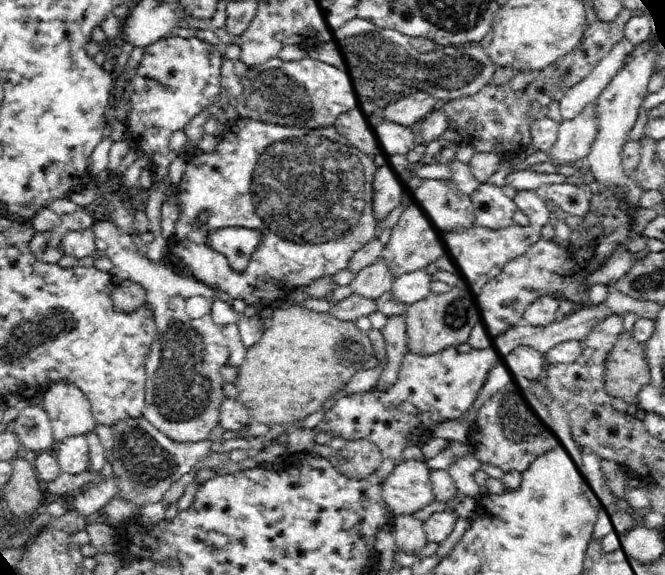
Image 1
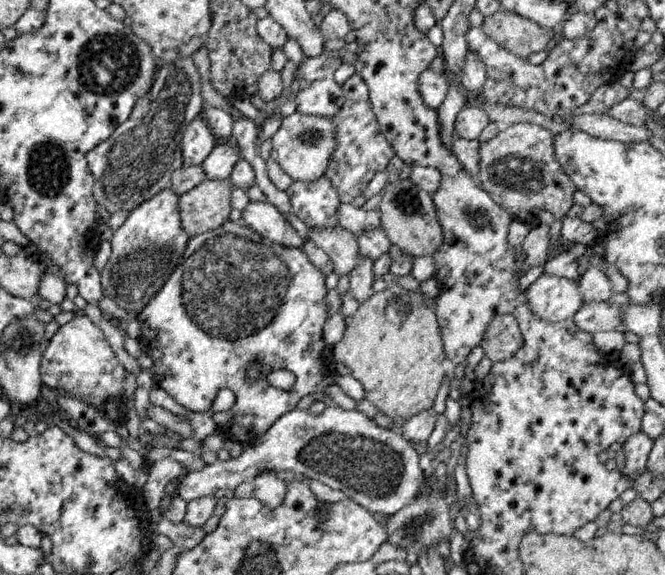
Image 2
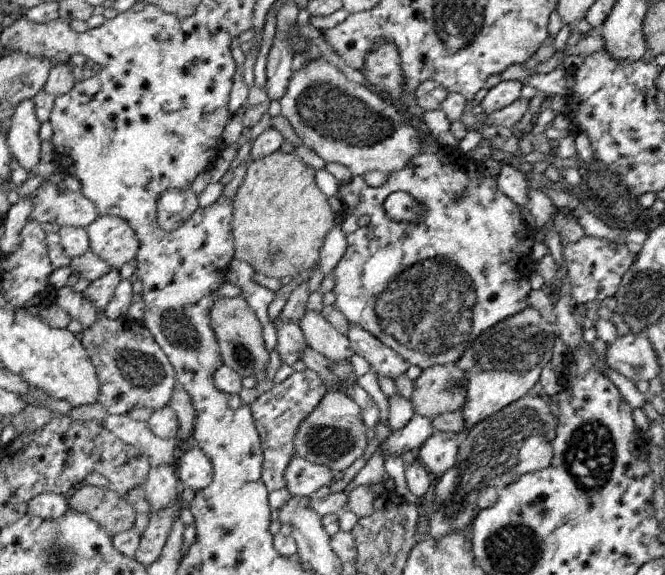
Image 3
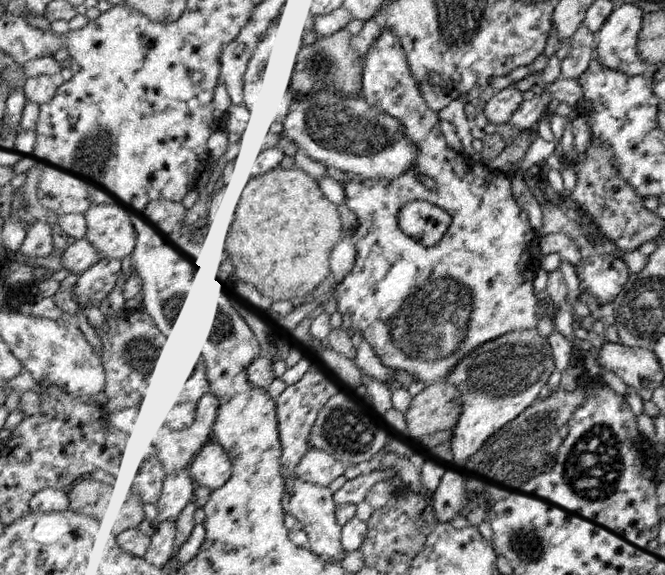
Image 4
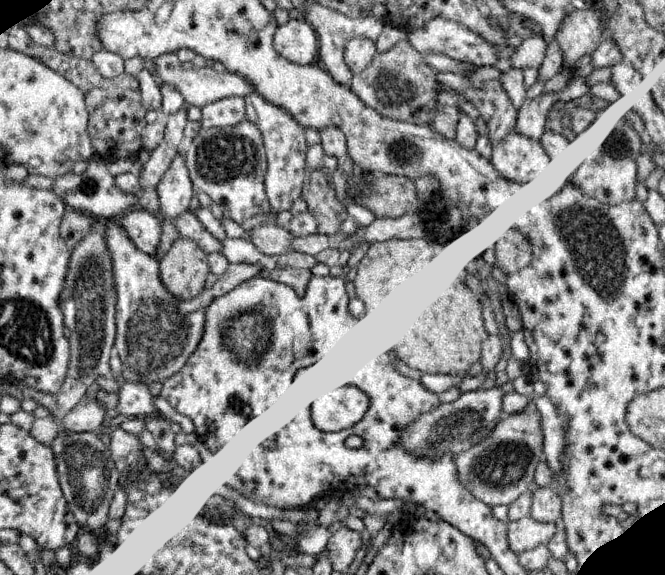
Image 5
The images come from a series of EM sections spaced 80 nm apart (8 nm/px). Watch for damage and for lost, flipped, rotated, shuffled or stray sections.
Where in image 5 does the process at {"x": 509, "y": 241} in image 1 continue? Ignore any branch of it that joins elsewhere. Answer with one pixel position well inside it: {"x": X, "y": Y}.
{"x": 285, "y": 143}

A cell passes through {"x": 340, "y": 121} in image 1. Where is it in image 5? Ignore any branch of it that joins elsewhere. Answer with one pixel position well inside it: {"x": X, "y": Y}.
{"x": 182, "y": 269}

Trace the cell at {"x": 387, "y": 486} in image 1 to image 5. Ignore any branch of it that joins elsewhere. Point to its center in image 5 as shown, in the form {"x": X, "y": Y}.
{"x": 520, "y": 159}

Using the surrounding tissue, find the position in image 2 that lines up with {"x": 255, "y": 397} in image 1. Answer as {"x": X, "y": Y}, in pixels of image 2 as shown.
{"x": 406, "y": 408}

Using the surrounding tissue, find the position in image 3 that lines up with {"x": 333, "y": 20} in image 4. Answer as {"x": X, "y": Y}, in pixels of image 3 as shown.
{"x": 329, "y": 10}

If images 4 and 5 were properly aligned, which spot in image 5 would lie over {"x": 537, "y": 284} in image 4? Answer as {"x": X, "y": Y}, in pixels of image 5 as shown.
{"x": 189, "y": 425}

